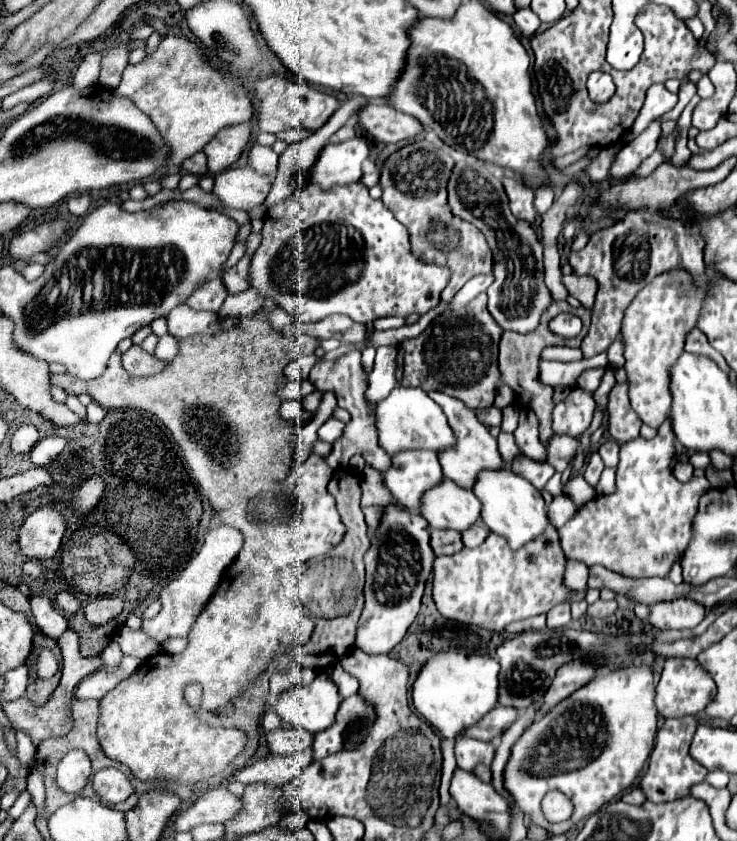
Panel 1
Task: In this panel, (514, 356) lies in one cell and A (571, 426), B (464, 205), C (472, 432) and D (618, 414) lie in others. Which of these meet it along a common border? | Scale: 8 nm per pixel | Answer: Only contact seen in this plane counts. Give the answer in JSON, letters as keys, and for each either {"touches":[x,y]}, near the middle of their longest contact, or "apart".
{"A":{"touches":[551,420]},"B":{"touches":[533,329]},"C":"apart","D":"apart"}

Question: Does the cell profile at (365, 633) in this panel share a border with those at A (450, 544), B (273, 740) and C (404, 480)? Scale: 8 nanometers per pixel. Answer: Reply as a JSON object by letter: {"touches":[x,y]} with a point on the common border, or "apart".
{"A":{"touches":[430,544]},"B":"apart","C":{"touches":[404,506]}}

